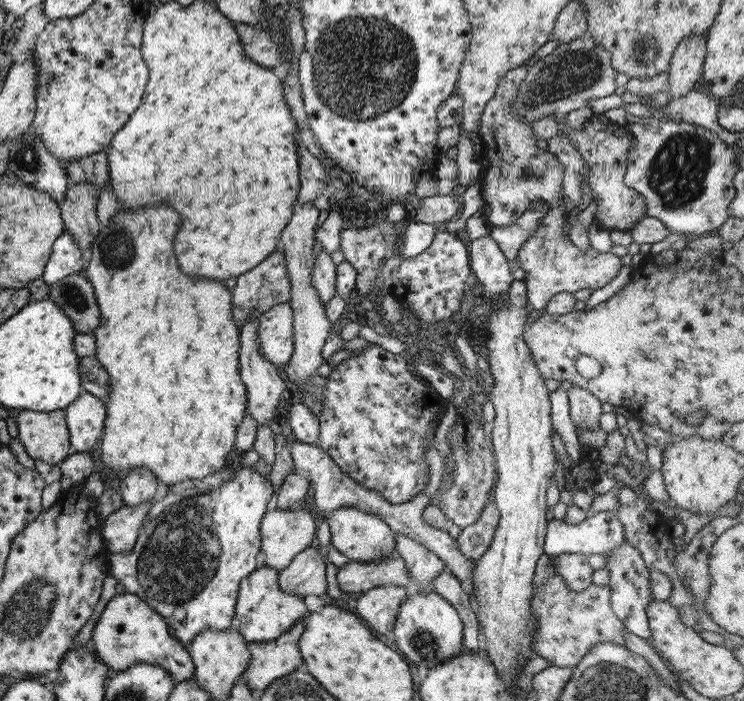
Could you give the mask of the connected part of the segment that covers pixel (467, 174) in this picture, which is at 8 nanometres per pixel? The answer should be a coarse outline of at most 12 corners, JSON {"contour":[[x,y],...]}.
{"contour":[[460,130],[455,145],[457,178],[455,191],[462,191],[482,176],[473,159],[472,134]]}

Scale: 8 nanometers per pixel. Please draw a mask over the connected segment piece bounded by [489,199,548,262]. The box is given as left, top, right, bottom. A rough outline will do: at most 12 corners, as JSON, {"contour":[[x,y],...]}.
{"contour":[[531,202],[513,224],[489,236],[509,262],[536,229],[548,205]]}

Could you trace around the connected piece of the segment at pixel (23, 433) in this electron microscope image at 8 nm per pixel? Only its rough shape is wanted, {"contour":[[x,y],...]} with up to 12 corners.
{"contour":[[64,410],[12,412],[33,460],[71,453]]}

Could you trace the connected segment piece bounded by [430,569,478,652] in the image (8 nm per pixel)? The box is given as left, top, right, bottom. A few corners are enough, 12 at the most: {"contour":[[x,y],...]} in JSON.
{"contour":[[441,569],[432,591],[456,610],[464,648],[477,650],[477,614],[451,573]]}

